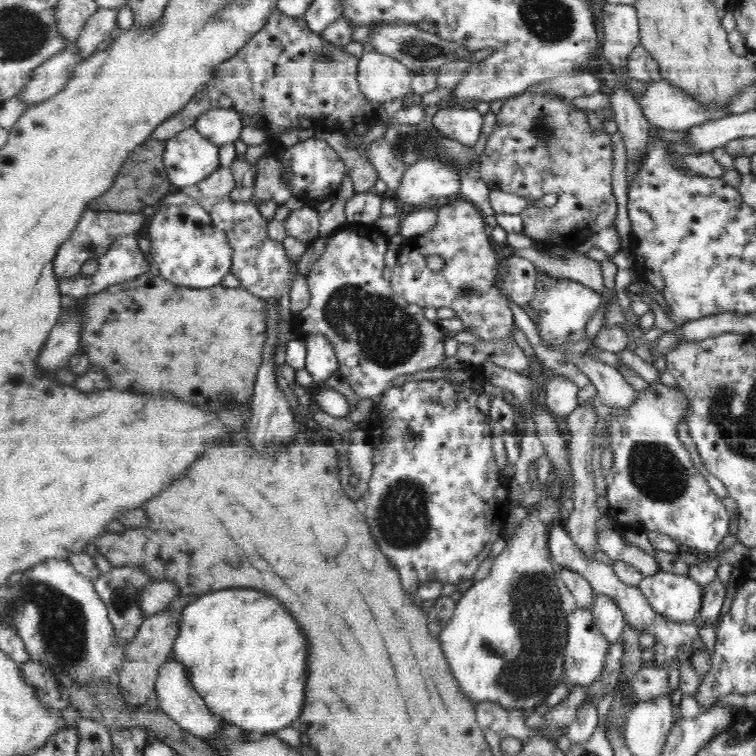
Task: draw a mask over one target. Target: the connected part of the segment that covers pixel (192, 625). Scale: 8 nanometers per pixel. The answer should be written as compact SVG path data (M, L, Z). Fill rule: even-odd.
M224 590L224 592L212 592L212 594L202 594L202 596L195 597L183 608L179 618L180 633L176 637L171 656L177 660L182 666L186 668L189 680L196 692L204 699L206 706L217 714L227 724L234 724L245 732L268 732L275 733L281 728L296 725L294 720L300 716L302 712L302 698L304 698L304 684L306 684L306 640L304 634L300 632L298 624L294 624L292 616L270 596L264 596L262 592L252 592L252 590Z

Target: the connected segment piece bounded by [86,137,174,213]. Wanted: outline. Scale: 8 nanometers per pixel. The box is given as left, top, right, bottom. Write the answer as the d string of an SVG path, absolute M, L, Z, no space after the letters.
M148 137L142 144L138 144L126 160L125 166L118 170L118 176L114 178L114 184L108 188L108 192L92 200L86 206L87 210L140 213L146 206L158 205L166 195L174 190L165 172L163 163L165 151L165 141L156 138Z

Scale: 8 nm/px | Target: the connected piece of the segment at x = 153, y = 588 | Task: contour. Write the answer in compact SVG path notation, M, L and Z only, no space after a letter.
M169 580L150 582L139 592L139 607L145 618L148 618L166 610L177 597L177 586Z

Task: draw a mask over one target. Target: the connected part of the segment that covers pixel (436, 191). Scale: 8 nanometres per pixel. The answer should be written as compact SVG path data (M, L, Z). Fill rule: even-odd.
M423 157L404 171L394 200L403 208L423 208L432 198L459 194L461 178L453 164Z

